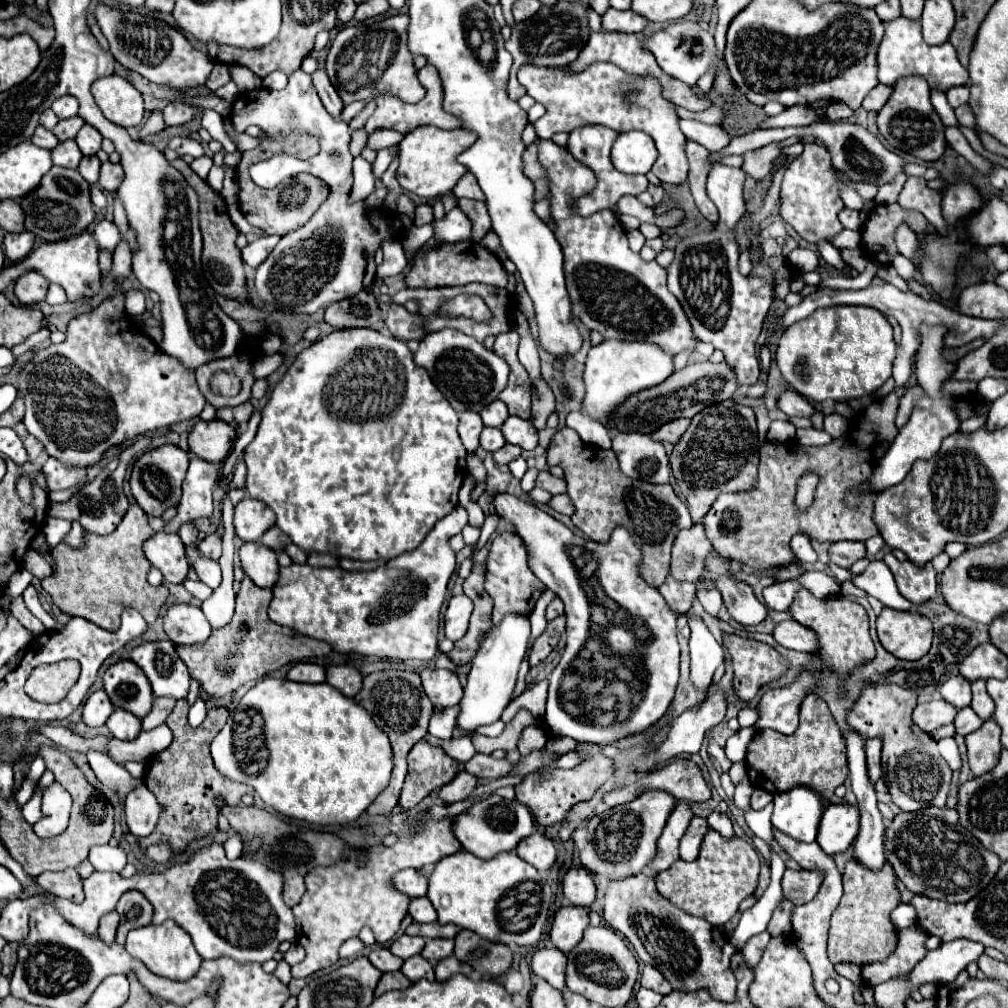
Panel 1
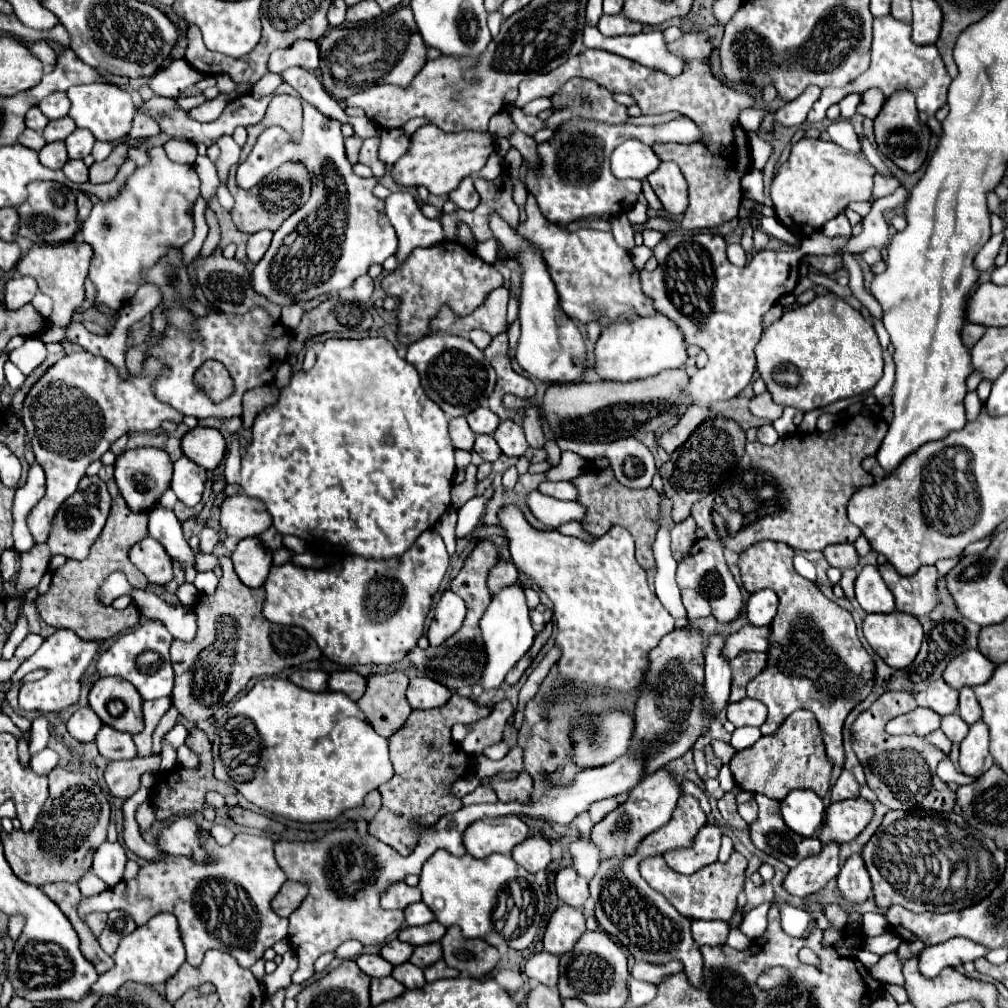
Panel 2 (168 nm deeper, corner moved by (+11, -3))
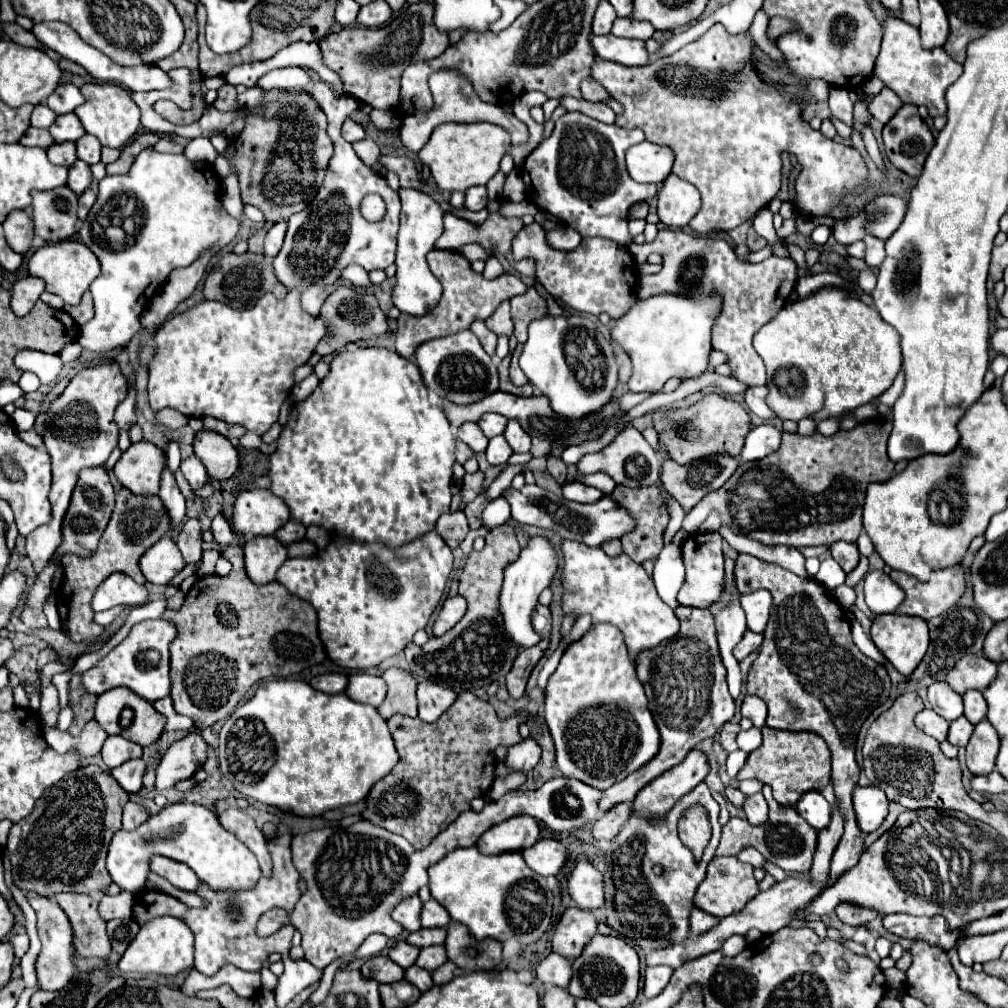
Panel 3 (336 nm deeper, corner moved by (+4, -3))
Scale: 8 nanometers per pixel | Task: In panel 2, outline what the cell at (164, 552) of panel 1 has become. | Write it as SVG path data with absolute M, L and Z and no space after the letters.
M144 537L130 549L130 561L146 575L148 583L152 585L166 585L172 579L172 559L152 537Z

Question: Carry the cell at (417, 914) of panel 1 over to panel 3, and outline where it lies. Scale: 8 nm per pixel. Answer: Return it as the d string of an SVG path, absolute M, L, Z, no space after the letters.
M429 899L427 903L423 903L423 911L421 911L423 927L445 927L449 923L451 923L451 917L435 899Z

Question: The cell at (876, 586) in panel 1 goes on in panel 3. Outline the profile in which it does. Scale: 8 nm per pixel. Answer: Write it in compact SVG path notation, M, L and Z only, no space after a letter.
M871 571L865 577L865 603L875 613L895 613L897 607L903 603L903 589L891 581L885 571Z

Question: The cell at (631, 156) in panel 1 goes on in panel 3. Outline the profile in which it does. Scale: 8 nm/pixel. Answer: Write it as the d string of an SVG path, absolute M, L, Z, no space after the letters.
M643 141L629 147L625 157L631 179L639 183L661 183L671 173L673 153L669 147Z

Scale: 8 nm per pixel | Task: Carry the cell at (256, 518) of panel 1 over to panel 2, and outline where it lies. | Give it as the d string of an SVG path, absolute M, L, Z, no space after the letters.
M248 495L226 497L220 511L222 511L220 527L228 537L236 539L256 537L272 525L272 517L266 511L264 503Z

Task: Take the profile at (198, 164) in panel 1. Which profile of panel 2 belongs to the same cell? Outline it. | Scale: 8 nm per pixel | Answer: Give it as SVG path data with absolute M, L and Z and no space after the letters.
M162 147L148 149L150 161L144 167L138 167L124 183L124 187L118 189L118 195L106 203L96 203L92 207L90 217L82 223L82 239L84 243L92 245L94 257L90 263L90 281L96 287L96 299L94 307L100 305L120 311L126 301L130 301L140 285L144 285L142 273L150 267L154 267L170 247L182 249L194 235L194 219L192 219L192 207L200 195L200 179L192 165L174 163L168 159Z

